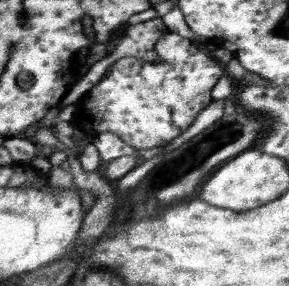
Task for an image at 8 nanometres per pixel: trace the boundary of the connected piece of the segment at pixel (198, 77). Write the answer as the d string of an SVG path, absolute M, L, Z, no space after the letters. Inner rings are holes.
M174 32L162 35L154 51L161 61L149 62L129 56L113 63L111 69L106 70L109 77L103 77L77 101L77 117L73 116L69 122L91 137L114 133L137 149L165 147L189 129L199 112L214 102L211 89L225 70L212 54L203 53L191 39Z

